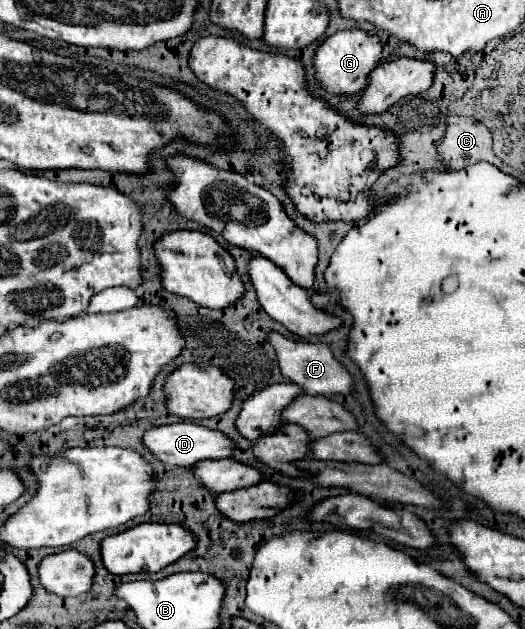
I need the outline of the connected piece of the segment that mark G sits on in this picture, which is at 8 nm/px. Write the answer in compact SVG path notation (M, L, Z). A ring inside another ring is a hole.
M358 28L340 30L324 40L324 44L316 50L314 56L314 68L316 76L324 90L332 94L358 94L368 86L370 72L380 64L382 60L382 42L376 34L368 34Z

